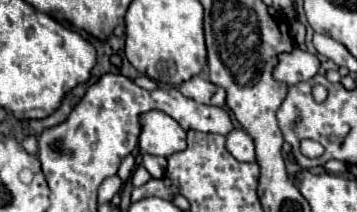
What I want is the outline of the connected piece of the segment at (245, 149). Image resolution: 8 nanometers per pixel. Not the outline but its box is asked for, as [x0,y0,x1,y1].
[226,128,256,162]

